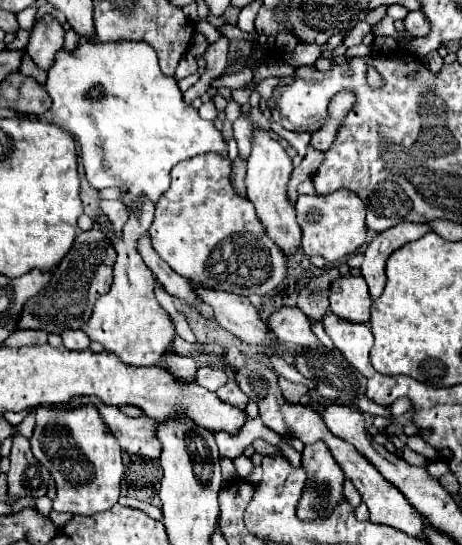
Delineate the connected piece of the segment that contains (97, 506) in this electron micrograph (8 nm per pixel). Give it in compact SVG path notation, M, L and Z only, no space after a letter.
M94 405L70 411L54 411L50 407L36 409L36 427L30 447L34 457L50 471L56 483L58 495L54 499L54 511L94 515L108 511L118 501L124 475L122 449Z

